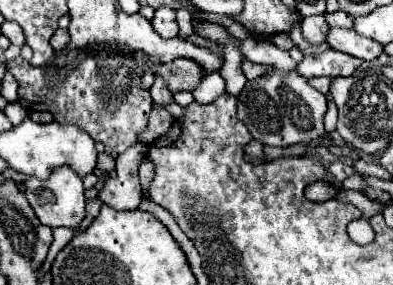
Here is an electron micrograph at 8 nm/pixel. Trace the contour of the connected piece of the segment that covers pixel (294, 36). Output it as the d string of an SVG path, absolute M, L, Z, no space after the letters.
M296 21L296 23L292 25L292 29L288 31L288 35L290 35L290 39L296 43L296 47L298 47L302 53L306 53L306 55L316 55L316 53L320 53L320 51L326 49L326 45L316 45L316 47L312 47L312 45L308 45L308 43L304 41L300 21Z

